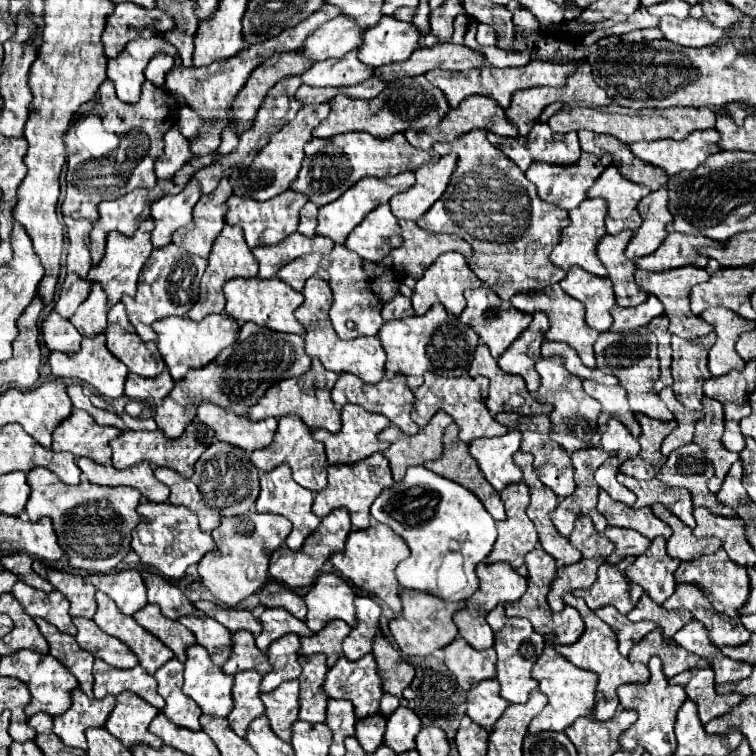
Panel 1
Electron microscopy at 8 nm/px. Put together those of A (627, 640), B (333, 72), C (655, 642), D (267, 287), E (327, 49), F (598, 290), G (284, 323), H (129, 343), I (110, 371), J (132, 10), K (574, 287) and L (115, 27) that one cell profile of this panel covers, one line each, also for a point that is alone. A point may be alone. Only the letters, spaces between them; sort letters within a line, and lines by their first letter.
A
B
C
D G
E
F K
H
I
J L

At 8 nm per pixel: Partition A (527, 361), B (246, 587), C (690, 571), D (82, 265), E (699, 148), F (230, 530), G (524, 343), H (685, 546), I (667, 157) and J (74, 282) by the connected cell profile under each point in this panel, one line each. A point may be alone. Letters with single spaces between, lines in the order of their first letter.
A G
B F
C
D
E I
H
J

